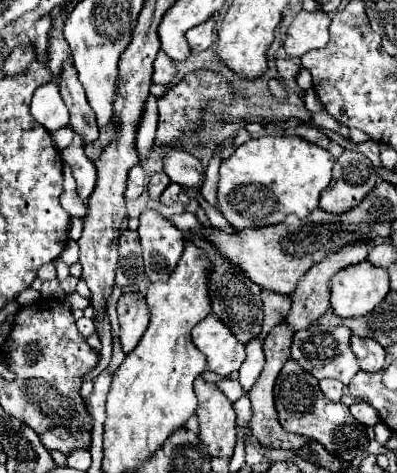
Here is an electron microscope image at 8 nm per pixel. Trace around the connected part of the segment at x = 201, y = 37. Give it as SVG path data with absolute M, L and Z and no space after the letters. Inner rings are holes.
M207 20L207 22L195 26L187 32L187 42L189 42L193 52L207 50L213 44L213 28L215 28L215 22Z

